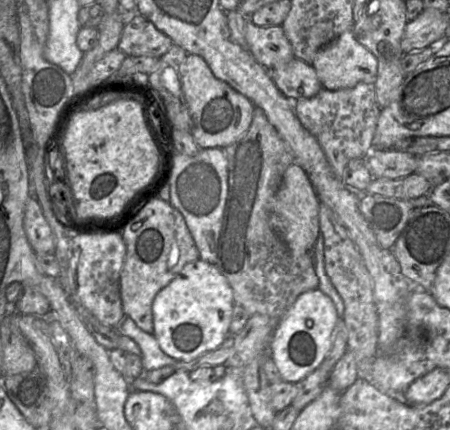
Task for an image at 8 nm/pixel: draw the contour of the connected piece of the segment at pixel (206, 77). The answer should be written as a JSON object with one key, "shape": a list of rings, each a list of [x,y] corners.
{"shape":[[[187,54],[180,65],[180,79],[191,117],[191,134],[200,149],[224,149],[247,132],[252,123],[254,104],[229,84],[216,78],[201,56]]]}

